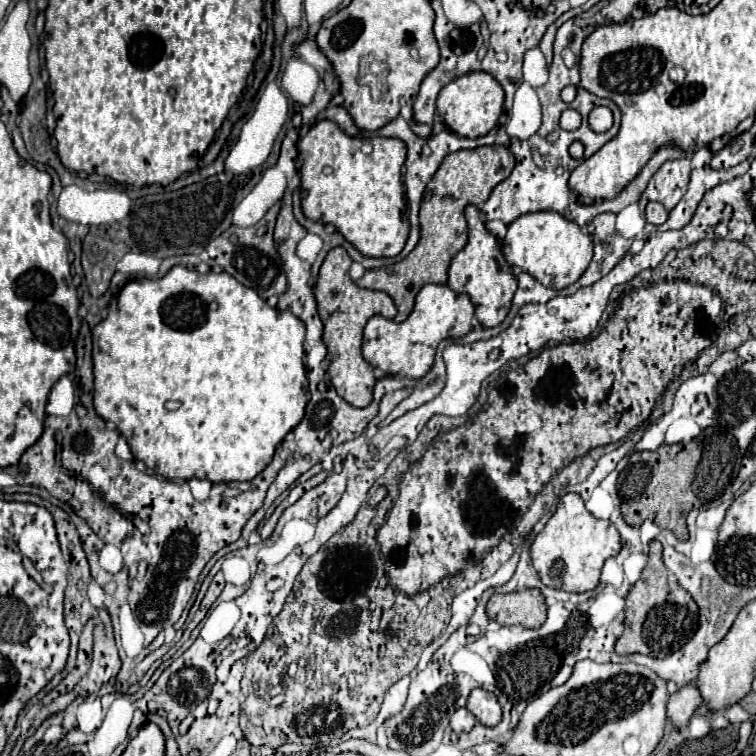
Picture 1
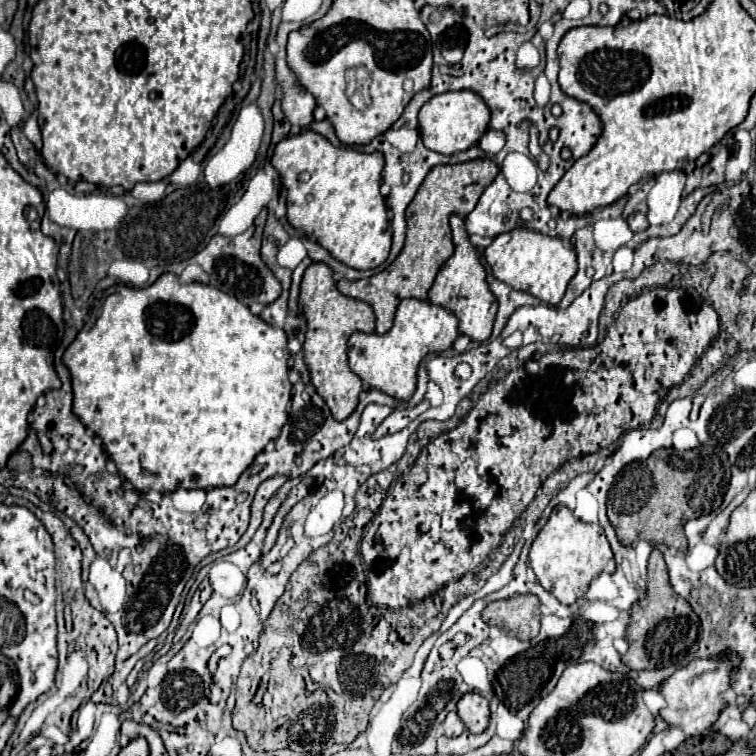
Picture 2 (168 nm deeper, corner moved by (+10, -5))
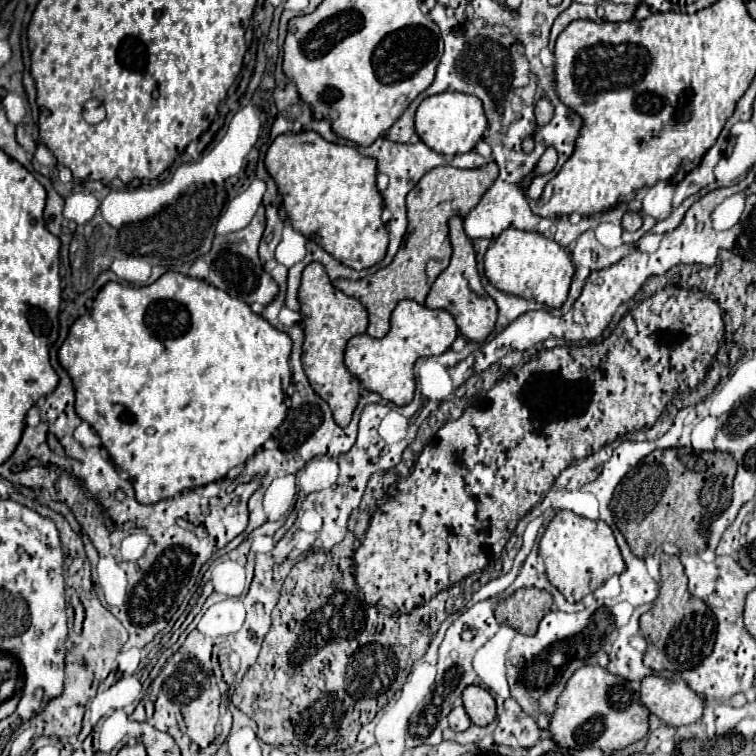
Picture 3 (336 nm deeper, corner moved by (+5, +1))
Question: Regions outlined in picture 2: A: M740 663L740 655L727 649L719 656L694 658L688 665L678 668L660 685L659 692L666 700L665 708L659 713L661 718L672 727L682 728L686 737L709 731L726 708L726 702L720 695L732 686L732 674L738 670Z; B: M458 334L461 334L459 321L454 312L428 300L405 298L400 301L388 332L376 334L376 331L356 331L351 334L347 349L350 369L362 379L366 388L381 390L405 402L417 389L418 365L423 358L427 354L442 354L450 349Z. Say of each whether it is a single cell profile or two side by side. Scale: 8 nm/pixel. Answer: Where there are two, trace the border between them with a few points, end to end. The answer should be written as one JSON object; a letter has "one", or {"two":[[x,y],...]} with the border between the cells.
{"A":"one","B":"one"}

